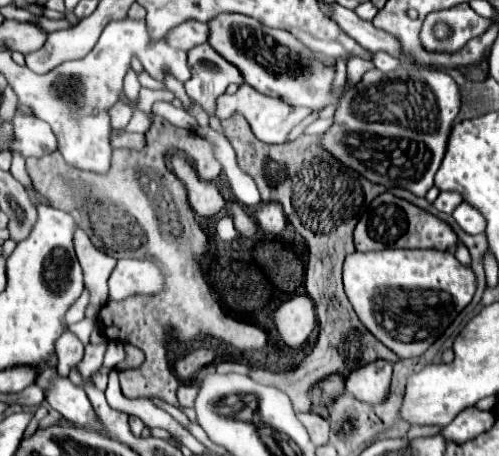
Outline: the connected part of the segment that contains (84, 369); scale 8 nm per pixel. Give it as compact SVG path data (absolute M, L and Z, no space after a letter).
M101 342L101 344L87 344L87 348L85 348L85 358L81 360L81 364L77 364L79 372L81 372L81 374L91 374L91 372L99 370L101 364L103 364L103 354L105 354L105 350L107 350L107 344L105 344L105 342Z

